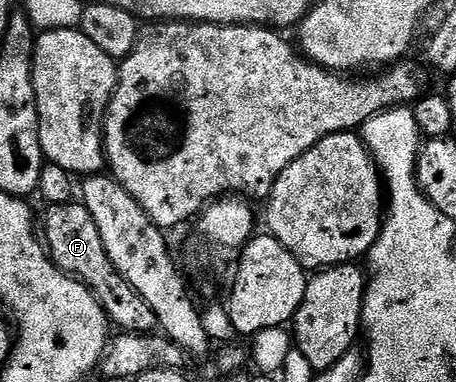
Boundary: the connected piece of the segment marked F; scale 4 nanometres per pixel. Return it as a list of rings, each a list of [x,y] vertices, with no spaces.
[[[84,203],[53,204],[45,207],[44,228],[42,224],[42,240],[46,251],[57,266],[67,276],[73,276],[96,295],[96,300],[102,310],[108,315],[109,321],[116,324],[121,333],[132,332],[136,336],[147,336],[159,329],[158,317],[153,307],[139,296],[138,292],[130,286],[126,279],[114,268],[113,262],[106,254],[102,244],[102,237],[95,226],[94,218]]]

